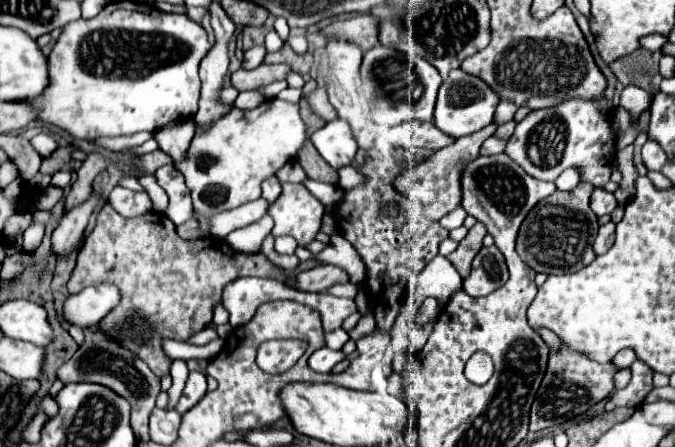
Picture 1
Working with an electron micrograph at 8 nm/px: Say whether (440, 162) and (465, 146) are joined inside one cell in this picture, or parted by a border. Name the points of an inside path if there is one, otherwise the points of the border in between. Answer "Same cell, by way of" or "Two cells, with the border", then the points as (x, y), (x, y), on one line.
Same cell, by way of (452, 158)

